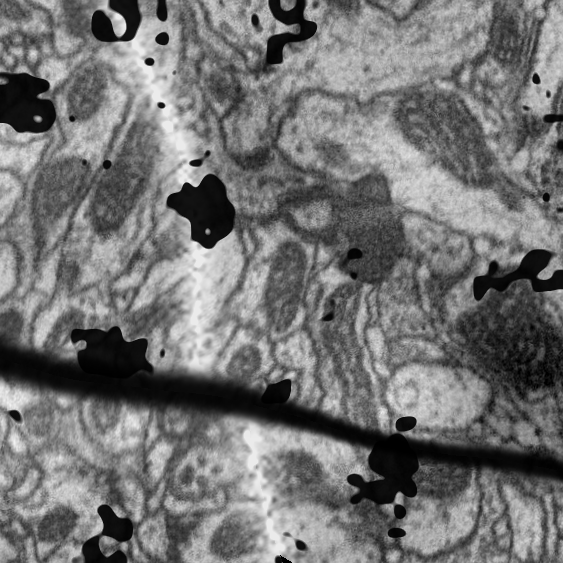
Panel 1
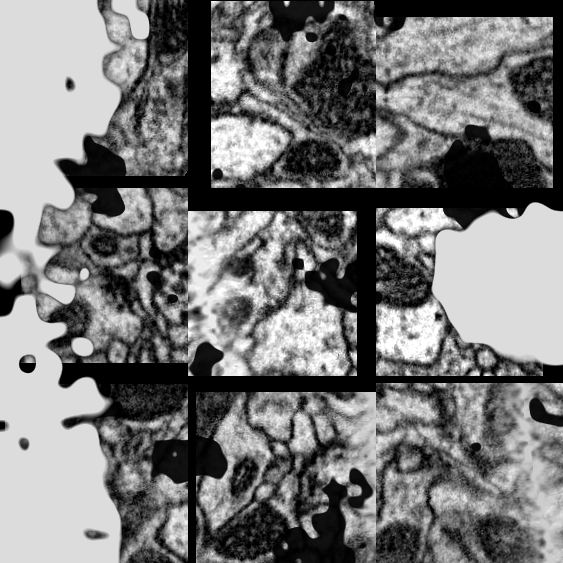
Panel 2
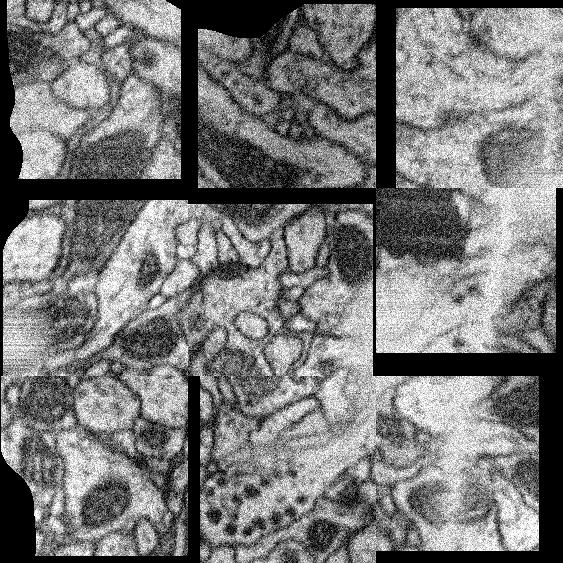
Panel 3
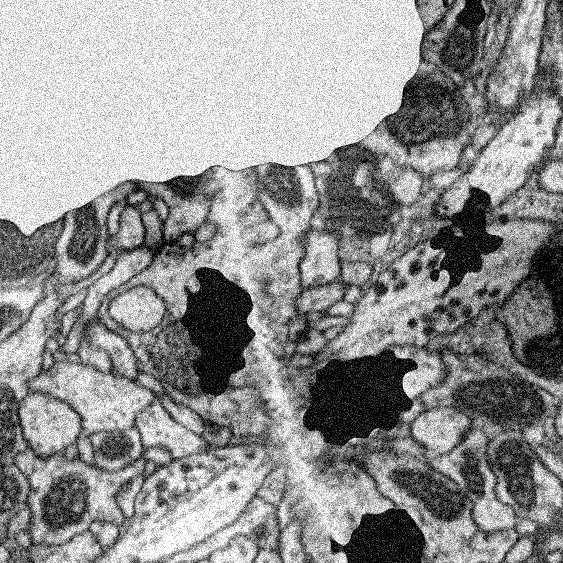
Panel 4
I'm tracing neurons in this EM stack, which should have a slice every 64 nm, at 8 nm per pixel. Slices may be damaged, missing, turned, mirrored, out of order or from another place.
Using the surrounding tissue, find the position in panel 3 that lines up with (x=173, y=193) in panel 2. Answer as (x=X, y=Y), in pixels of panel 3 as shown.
(x=236, y=406)

